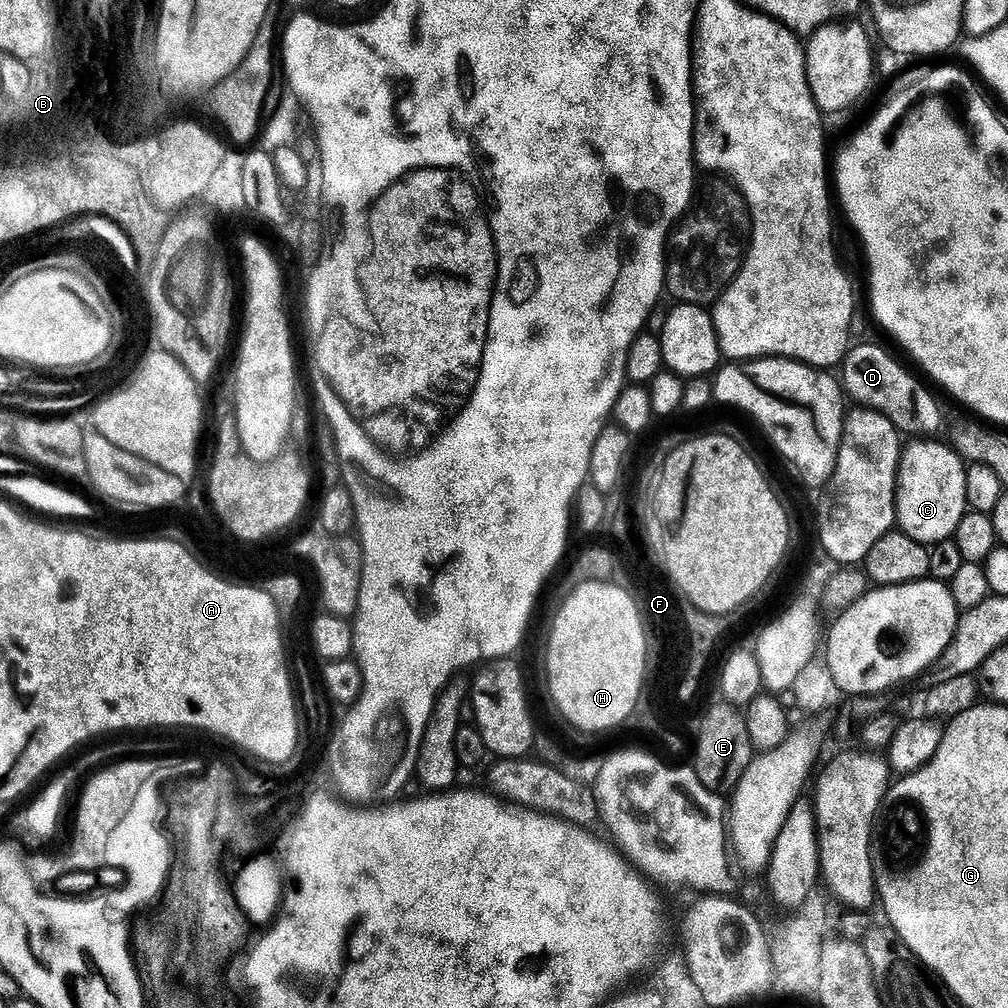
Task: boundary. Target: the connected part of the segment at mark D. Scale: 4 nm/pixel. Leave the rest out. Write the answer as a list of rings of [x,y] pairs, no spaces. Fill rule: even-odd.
[[[860,344],[849,347],[848,355],[842,361],[842,388],[849,397],[856,399],[857,405],[873,408],[878,414],[890,418],[897,432],[908,438],[932,438],[936,431],[944,424],[944,412],[940,409],[938,401],[932,397],[932,392],[924,384],[919,384],[886,349],[880,344]]]

